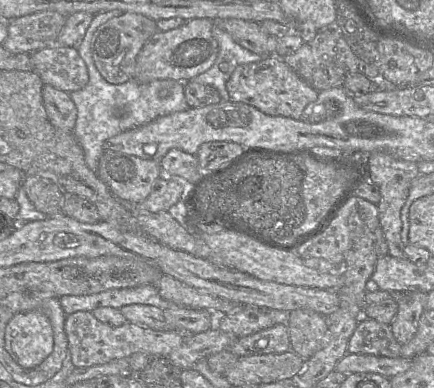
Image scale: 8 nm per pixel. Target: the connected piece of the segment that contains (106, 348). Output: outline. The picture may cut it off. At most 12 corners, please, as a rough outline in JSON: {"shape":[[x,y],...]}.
{"shape":[[91,312],[69,314],[75,367],[142,352],[168,356],[183,333],[126,321],[118,327]]}

